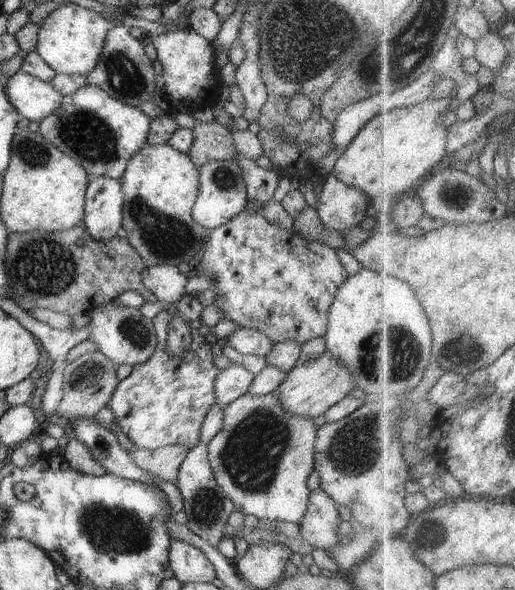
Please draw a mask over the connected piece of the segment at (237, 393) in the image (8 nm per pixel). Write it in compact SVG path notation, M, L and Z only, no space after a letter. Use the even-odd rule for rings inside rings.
M240 362L232 363L228 368L222 369L214 381L214 393L218 407L224 410L226 405L236 401L238 397L243 397L254 377Z

